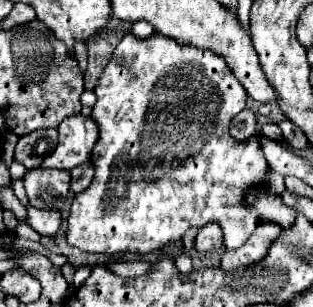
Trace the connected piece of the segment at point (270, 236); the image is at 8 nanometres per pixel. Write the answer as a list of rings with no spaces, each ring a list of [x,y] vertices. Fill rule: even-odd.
[[[267,220],[259,222],[255,232],[245,242],[245,246],[237,250],[225,250],[221,254],[221,268],[225,272],[231,272],[237,268],[253,266],[253,262],[261,262],[261,258],[265,258],[265,254],[269,252],[269,246],[277,240],[279,234],[281,234],[279,224],[267,222]]]

